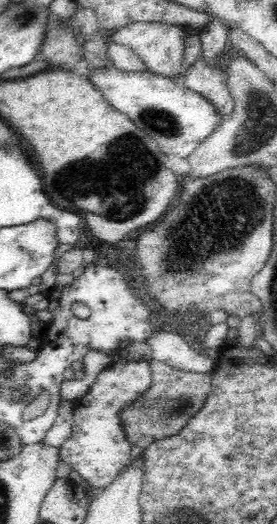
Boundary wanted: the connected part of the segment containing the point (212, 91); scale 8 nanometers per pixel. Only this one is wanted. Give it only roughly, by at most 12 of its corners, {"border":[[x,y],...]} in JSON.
{"border":[[200,57],[183,85],[202,96],[225,120],[234,108],[226,73]]}

